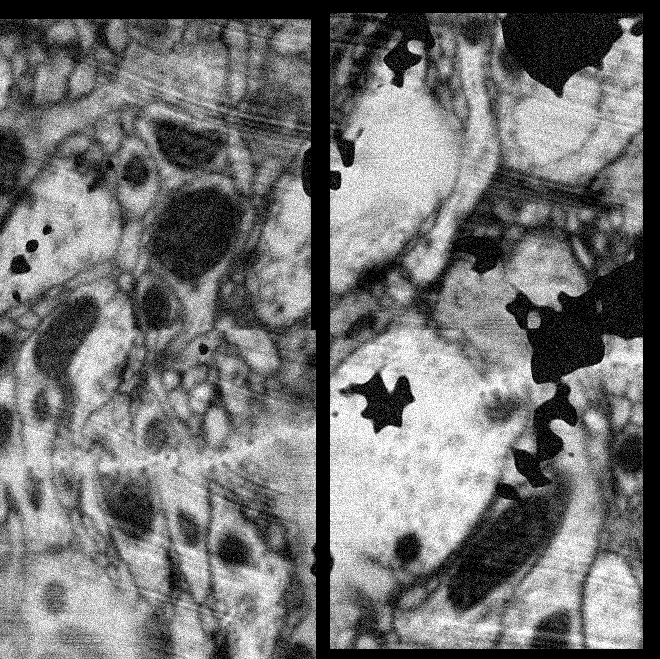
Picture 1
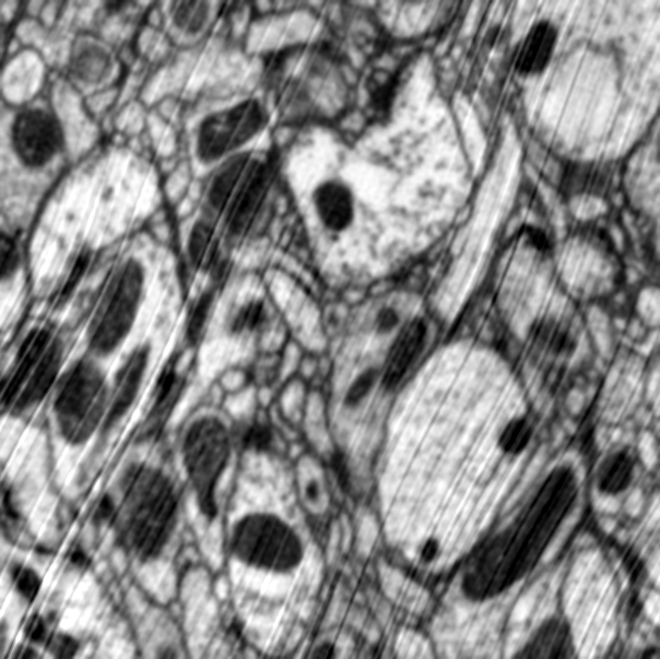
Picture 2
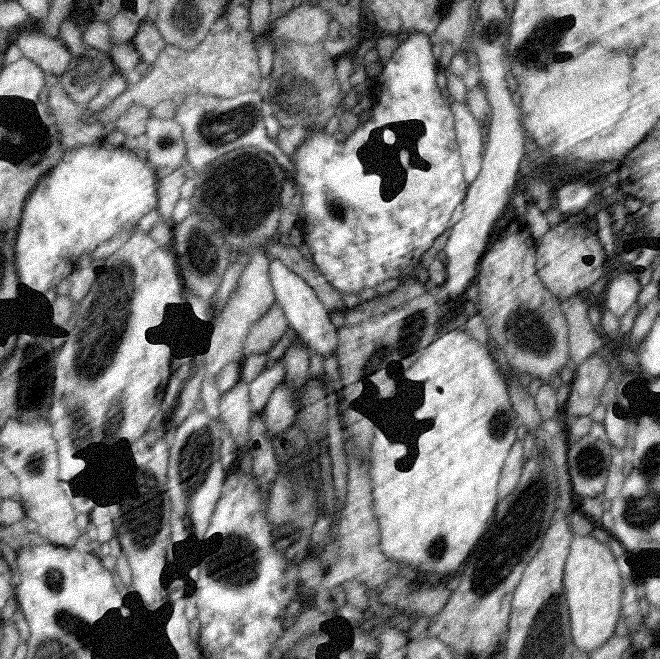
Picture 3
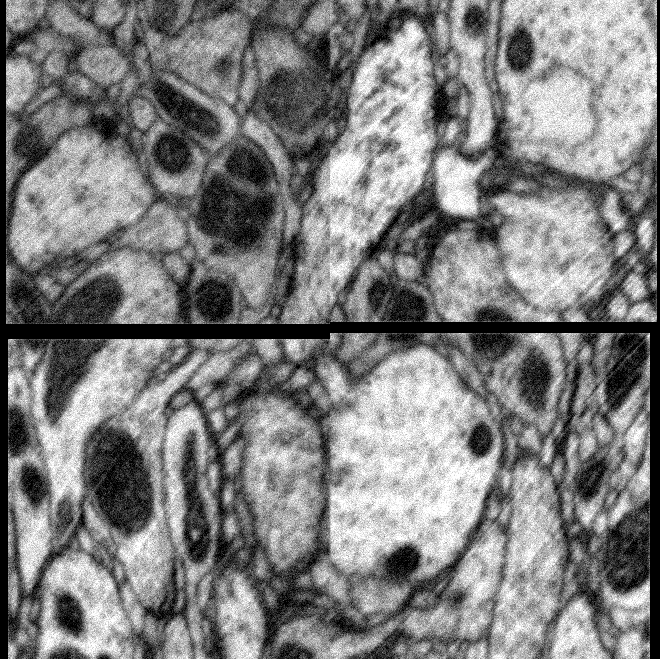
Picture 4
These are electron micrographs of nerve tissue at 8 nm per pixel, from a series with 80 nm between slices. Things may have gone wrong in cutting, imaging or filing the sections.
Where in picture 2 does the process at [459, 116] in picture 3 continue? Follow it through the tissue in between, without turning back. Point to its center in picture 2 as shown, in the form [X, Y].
[475, 140]

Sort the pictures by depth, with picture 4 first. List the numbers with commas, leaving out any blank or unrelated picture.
4, 1, 3, 2

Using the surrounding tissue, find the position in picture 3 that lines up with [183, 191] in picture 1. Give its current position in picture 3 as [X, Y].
[216, 157]

